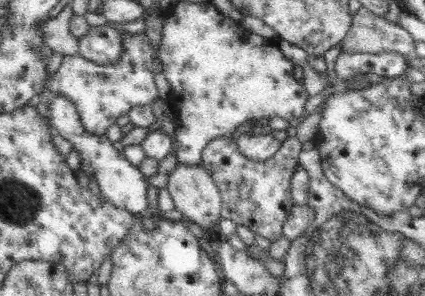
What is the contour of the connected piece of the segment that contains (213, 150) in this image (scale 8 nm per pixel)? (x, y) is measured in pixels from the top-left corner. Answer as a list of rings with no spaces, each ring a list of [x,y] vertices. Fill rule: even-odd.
[[[232,137],[213,139],[201,151],[201,167],[217,184],[221,197],[220,217],[231,219],[235,225],[244,225],[252,233],[272,242],[281,236],[284,218],[293,206],[290,197],[290,178],[298,165],[301,141],[287,137],[271,158],[255,162],[245,158],[236,148]]]

